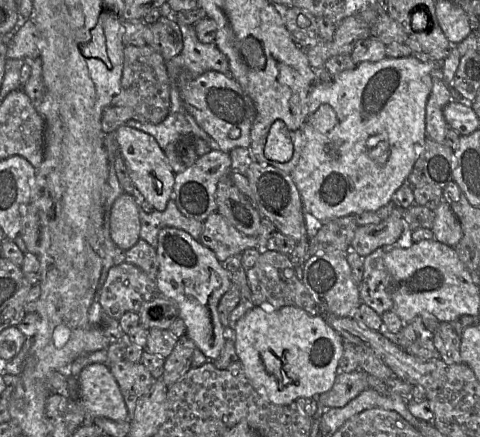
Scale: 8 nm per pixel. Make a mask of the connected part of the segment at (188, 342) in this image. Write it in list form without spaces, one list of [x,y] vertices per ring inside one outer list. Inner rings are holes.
[[[186,334],[177,338],[172,352],[164,359],[164,372],[161,379],[168,388],[191,368],[195,349],[194,342]]]

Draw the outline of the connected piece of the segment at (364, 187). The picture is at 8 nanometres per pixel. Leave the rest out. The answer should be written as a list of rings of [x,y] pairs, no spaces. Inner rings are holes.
[[[414,55],[401,58],[385,57],[378,62],[362,62],[355,66],[354,69],[344,71],[334,77],[329,85],[315,86],[313,85],[308,96],[308,115],[303,122],[304,135],[306,138],[304,147],[301,152],[299,161],[292,172],[292,178],[299,190],[303,207],[306,212],[309,212],[317,220],[324,223],[331,219],[355,215],[363,211],[377,210],[389,202],[394,200],[395,192],[407,182],[408,176],[411,173],[413,166],[418,158],[418,155],[426,141],[426,106],[432,90],[432,79],[435,75],[439,75],[439,62],[427,61],[423,62],[417,59]],[[328,104],[333,108],[337,116],[336,126],[328,132],[322,133],[317,130],[310,122],[310,116],[322,105]],[[372,137],[382,137],[388,143],[388,151],[382,154],[379,158],[373,158],[370,152],[374,149],[369,147],[369,139]]]

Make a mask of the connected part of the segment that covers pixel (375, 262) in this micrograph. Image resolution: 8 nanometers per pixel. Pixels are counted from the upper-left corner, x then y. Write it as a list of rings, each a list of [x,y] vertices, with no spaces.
[[[405,229],[395,243],[379,247],[364,257],[364,274],[359,284],[360,300],[380,316],[394,308],[389,294],[389,274],[384,264],[384,255],[395,247],[410,247],[414,243],[411,232]]]

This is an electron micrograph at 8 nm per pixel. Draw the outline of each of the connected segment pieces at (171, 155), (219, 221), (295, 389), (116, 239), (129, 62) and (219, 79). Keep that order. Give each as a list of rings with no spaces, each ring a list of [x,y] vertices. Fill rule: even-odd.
[[[182,134],[167,145],[164,153],[173,172],[177,174],[192,166],[212,149],[205,140],[192,134]]]
[[[218,212],[210,214],[203,223],[204,225],[199,241],[215,253],[220,263],[224,263],[233,255],[242,254],[248,248],[255,248],[260,253],[268,250],[266,247],[259,245],[257,237],[242,234]]]
[[[258,305],[237,321],[234,346],[243,372],[255,391],[266,401],[287,405],[298,398],[318,397],[333,386],[344,350],[344,340],[324,316],[313,316],[296,306],[276,308]]]
[[[122,193],[108,211],[110,236],[117,247],[128,250],[140,239],[140,217],[136,199]]]
[[[125,46],[121,90],[105,107],[101,129],[104,129],[105,133],[115,133],[129,120],[152,124],[161,123],[170,111],[172,84],[167,62],[158,51],[150,46]]]
[[[211,70],[196,77],[185,78],[185,75],[179,72],[178,81],[186,109],[213,140],[215,146],[229,153],[236,147],[249,147],[256,106],[252,98],[230,74]]]

